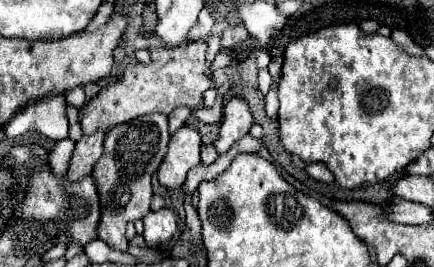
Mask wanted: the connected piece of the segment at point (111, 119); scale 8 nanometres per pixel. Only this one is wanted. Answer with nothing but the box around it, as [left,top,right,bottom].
[79,41,213,129]

